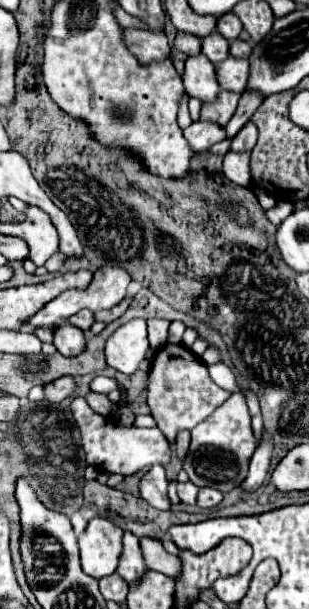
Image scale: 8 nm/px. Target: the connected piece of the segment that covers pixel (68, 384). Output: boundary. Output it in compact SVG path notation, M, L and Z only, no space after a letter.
M70 376L58 378L44 386L44 400L48 402L62 402L64 398L70 398L74 394L74 380Z

